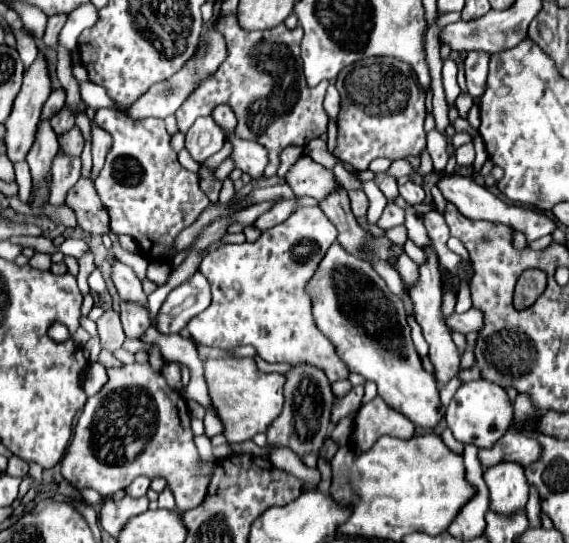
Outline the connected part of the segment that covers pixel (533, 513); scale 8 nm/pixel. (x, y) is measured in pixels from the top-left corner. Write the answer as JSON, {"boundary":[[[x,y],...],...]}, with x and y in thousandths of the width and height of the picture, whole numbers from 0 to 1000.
{"boundary":[[[933,897],[933,912],[930,912],[930,926],[926,926],[926,956],[930,956],[930,971],[951,967],[951,934],[947,934],[947,912],[944,912],[940,897]]]}

